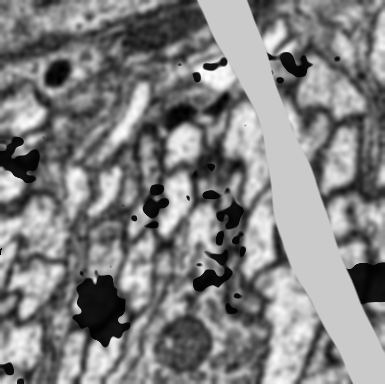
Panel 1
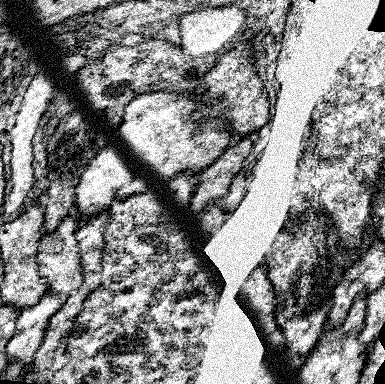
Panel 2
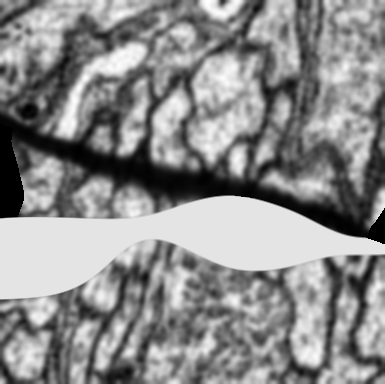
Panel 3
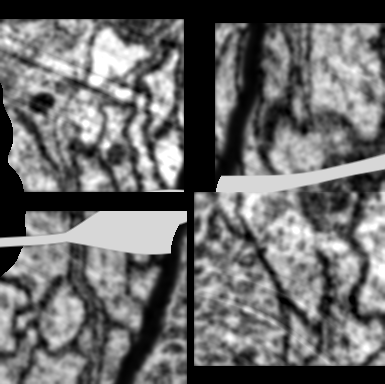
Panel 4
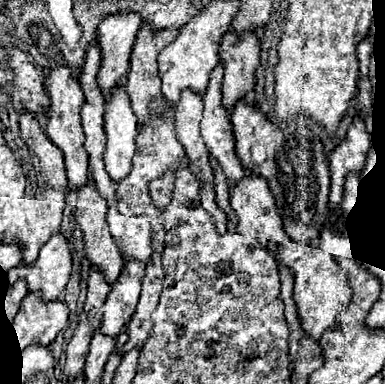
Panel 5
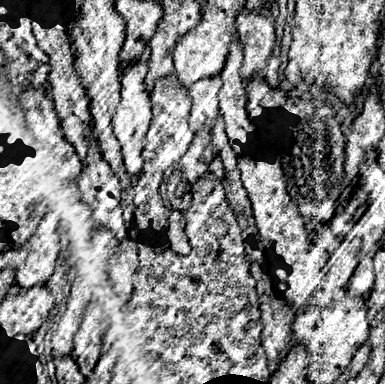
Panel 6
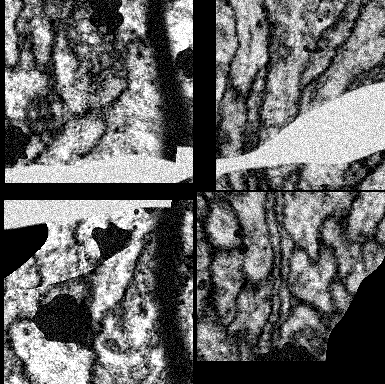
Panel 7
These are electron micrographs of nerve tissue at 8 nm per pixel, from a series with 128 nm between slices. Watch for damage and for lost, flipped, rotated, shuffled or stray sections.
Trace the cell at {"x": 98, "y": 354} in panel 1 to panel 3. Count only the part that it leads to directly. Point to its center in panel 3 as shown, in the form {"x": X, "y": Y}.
{"x": 109, "y": 345}

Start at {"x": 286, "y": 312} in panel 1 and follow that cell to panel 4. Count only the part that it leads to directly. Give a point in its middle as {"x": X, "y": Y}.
{"x": 268, "y": 200}

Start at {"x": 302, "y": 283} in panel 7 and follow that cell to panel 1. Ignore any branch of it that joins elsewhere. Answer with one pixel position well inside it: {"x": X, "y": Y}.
{"x": 12, "y": 347}

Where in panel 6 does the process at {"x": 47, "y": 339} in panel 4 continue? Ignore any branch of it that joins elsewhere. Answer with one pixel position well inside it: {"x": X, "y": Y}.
{"x": 35, "y": 264}

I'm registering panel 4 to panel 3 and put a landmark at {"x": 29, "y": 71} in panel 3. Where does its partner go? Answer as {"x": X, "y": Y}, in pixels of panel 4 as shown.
{"x": 43, "y": 75}

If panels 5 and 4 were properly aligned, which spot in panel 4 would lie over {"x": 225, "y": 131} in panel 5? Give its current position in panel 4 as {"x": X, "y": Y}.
{"x": 257, "y": 128}

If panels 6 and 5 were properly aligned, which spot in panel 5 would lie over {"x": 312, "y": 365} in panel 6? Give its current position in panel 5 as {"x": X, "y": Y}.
{"x": 337, "y": 377}

